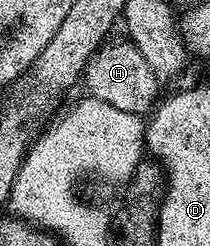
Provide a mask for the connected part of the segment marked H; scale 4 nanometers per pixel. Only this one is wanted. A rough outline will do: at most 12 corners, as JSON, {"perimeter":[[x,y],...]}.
{"perimeter":[[106,41],[83,71],[88,97],[148,115],[151,64],[132,42]]}

